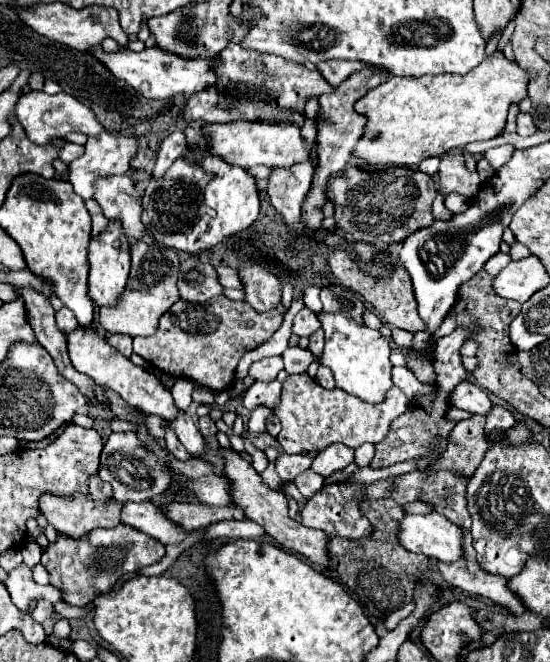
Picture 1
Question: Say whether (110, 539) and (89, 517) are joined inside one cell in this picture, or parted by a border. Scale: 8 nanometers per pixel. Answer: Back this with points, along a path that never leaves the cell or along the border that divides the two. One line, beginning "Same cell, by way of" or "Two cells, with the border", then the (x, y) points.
Two cells, with the border (58, 533), (65, 534), (69, 538), (79, 539), (92, 533), (93, 530), (113, 529), (122, 523)

